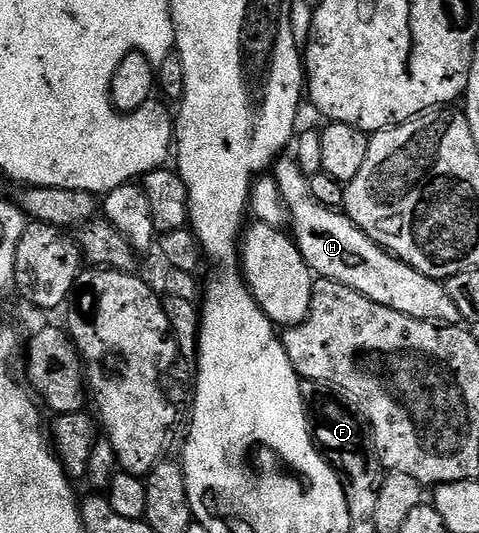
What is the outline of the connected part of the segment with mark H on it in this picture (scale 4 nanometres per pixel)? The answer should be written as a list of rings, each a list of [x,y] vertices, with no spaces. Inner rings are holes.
[[[278,160],[275,165],[279,191],[283,191],[283,199],[289,208],[292,236],[303,259],[318,278],[349,285],[367,295],[367,299],[383,303],[383,307],[391,307],[391,311],[411,315],[411,319],[443,325],[455,325],[461,321],[459,307],[451,303],[451,295],[447,295],[444,284],[438,278],[415,271],[382,245],[376,245],[341,209],[328,209],[318,203],[315,195],[311,195],[309,178],[298,167],[296,160],[285,160]]]

